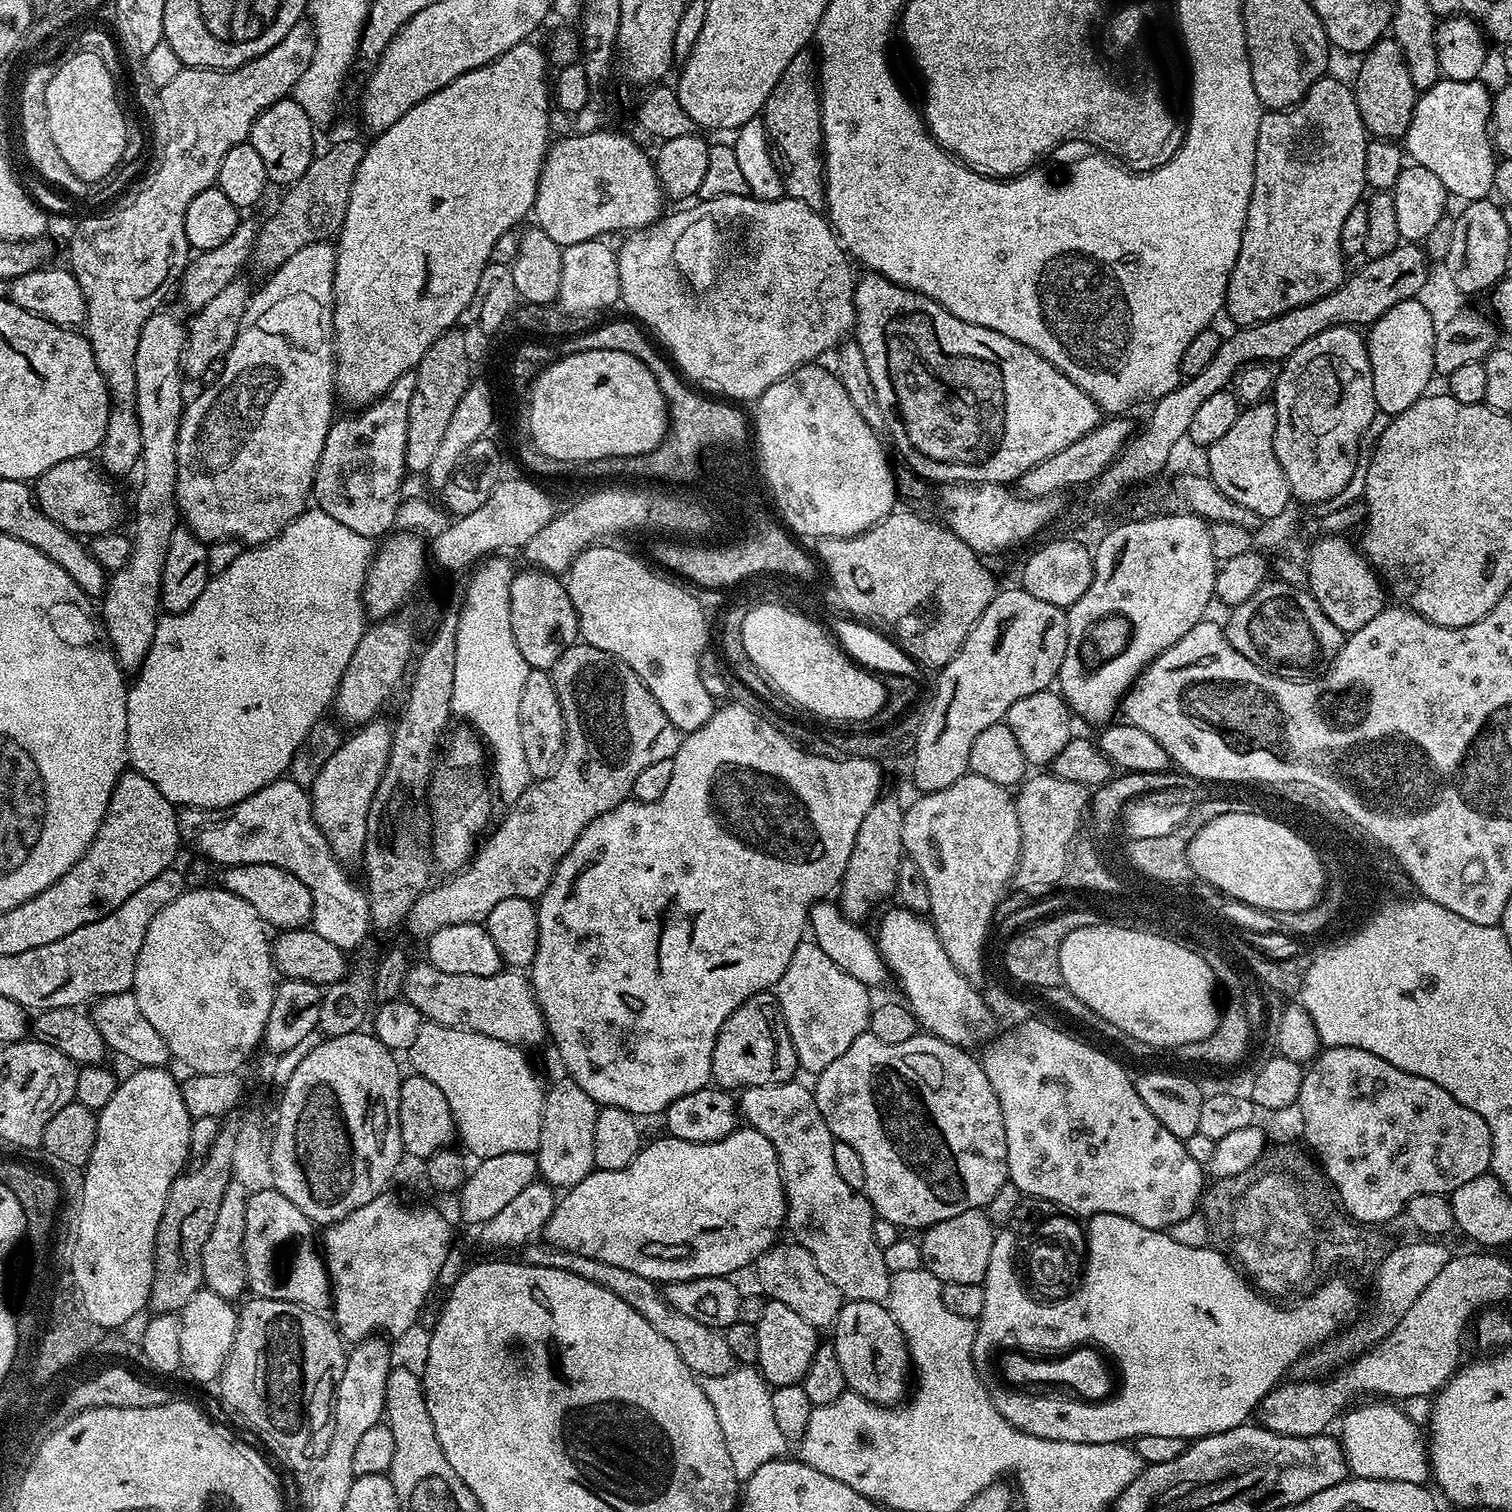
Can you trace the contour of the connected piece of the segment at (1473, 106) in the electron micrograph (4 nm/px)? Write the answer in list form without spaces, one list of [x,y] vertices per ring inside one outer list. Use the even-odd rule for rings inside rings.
[[[1441,78],[1437,80],[1434,86],[1423,89],[1417,95],[1416,105],[1414,106],[1414,114],[1410,118],[1410,126],[1408,133],[1402,138],[1403,147],[1406,149],[1407,155],[1410,157],[1411,163],[1418,166],[1426,166],[1426,170],[1431,170],[1437,178],[1442,181],[1442,186],[1446,186],[1449,197],[1460,199],[1460,202],[1467,202],[1470,200],[1485,199],[1493,191],[1492,183],[1494,182],[1494,170],[1498,163],[1498,153],[1492,142],[1492,134],[1490,131],[1490,121],[1492,118],[1492,97],[1493,93],[1488,92],[1488,88],[1483,84],[1483,79],[1477,78],[1475,80],[1450,80]]]

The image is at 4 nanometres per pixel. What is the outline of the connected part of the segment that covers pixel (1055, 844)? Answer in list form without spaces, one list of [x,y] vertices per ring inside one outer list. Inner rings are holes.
[[[1045,774],[1029,775],[1015,793],[1016,813],[1020,827],[1020,861],[1012,876],[1011,887],[1032,892],[1035,888],[1052,890],[1060,879],[1065,879],[1070,860],[1064,854],[1073,847],[1072,832],[1085,823],[1086,809],[1090,804],[1090,790],[1078,782],[1066,782],[1062,778]]]

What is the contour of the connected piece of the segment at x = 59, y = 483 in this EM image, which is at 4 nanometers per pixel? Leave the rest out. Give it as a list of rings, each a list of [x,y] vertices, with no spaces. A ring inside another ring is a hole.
[[[79,456],[66,458],[58,466],[50,466],[34,482],[36,501],[46,518],[54,518],[58,526],[75,532],[81,538],[91,538],[121,527],[124,520],[124,496],[116,489],[117,481],[95,459]]]

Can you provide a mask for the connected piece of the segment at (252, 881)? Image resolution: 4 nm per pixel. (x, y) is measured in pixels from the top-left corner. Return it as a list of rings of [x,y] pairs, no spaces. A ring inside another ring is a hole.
[[[233,864],[223,869],[222,886],[230,894],[238,894],[264,919],[265,925],[272,930],[303,928],[312,919],[312,899],[310,890],[294,874],[269,864]]]

